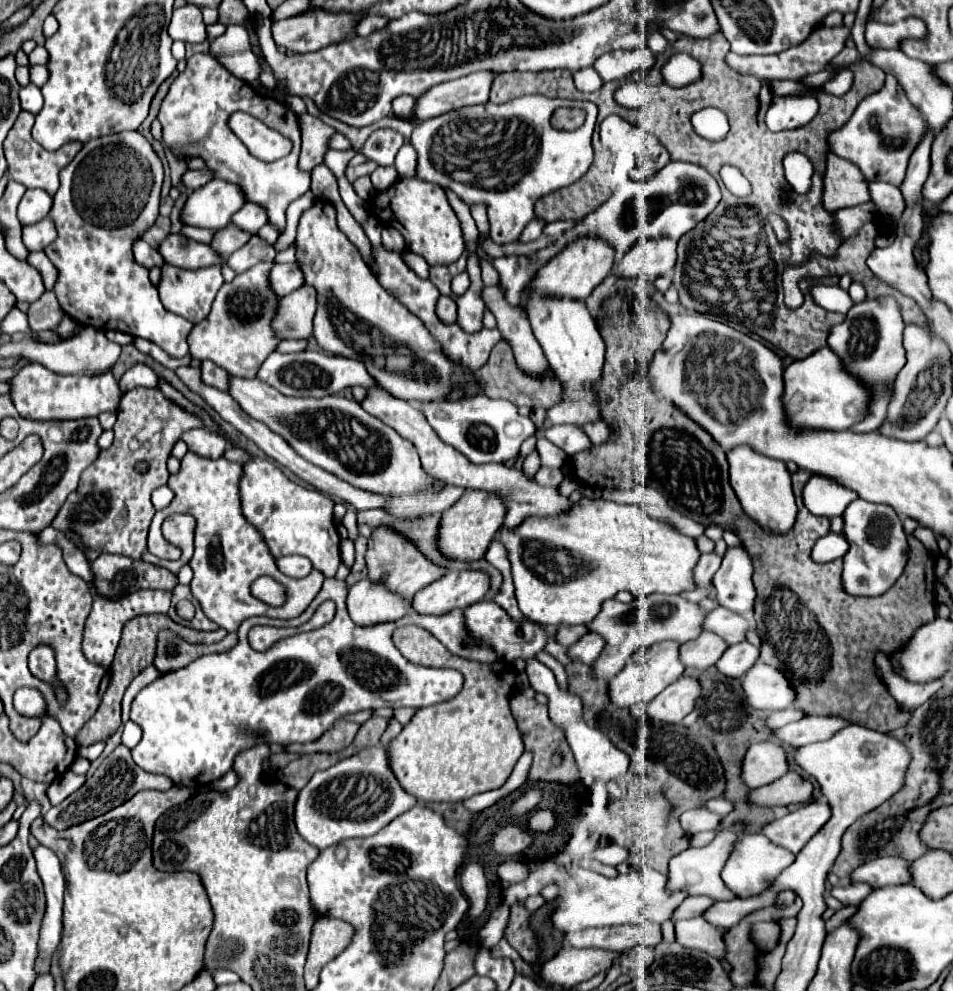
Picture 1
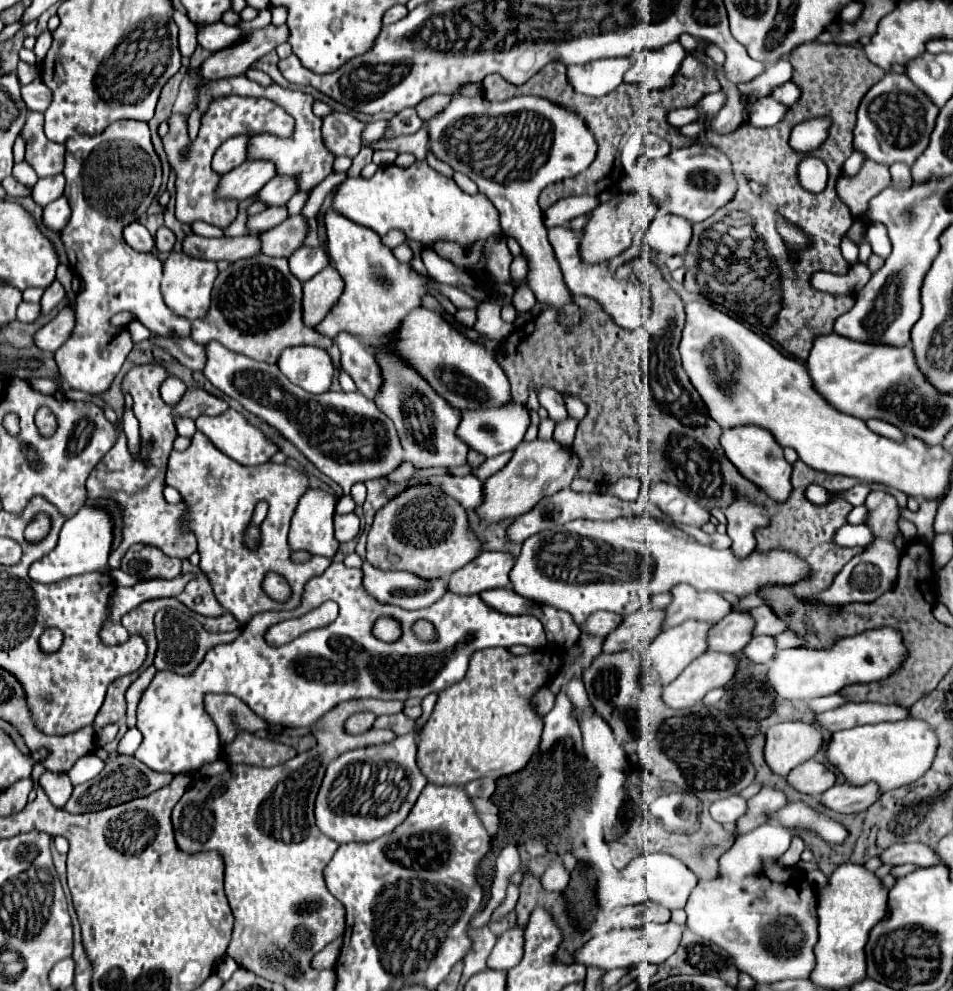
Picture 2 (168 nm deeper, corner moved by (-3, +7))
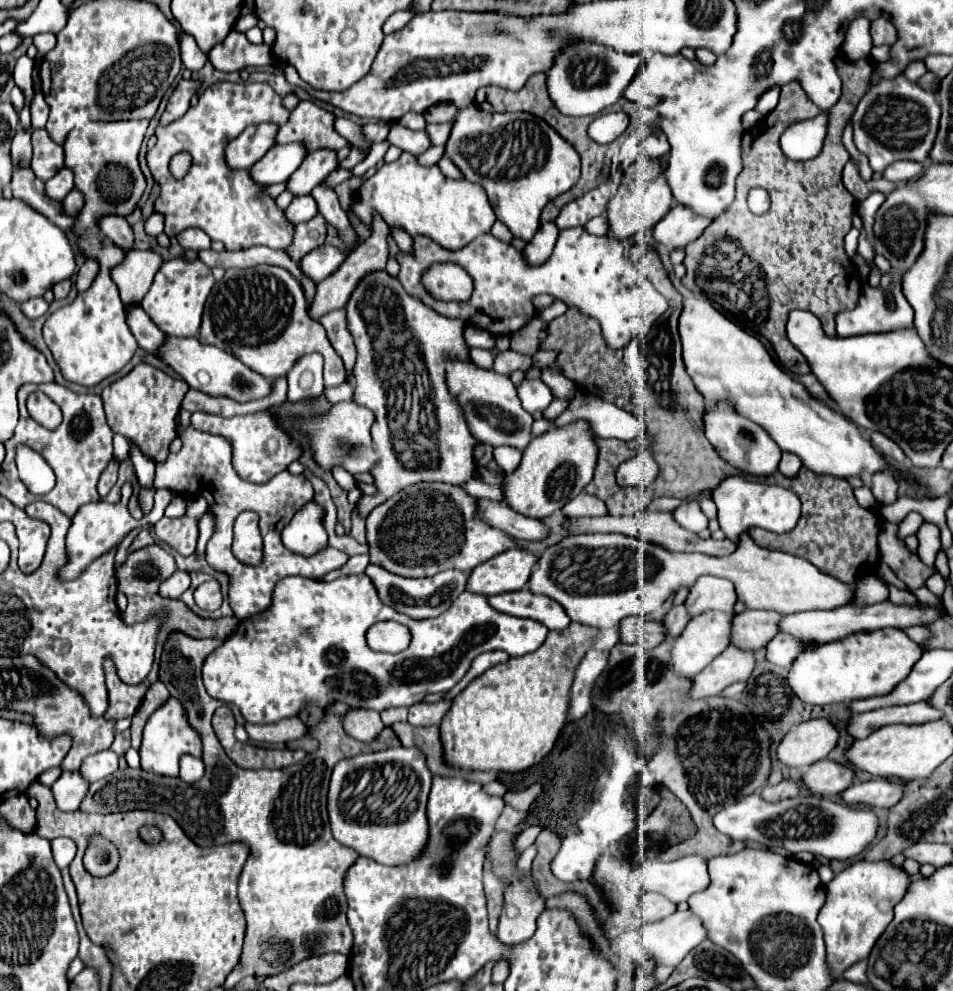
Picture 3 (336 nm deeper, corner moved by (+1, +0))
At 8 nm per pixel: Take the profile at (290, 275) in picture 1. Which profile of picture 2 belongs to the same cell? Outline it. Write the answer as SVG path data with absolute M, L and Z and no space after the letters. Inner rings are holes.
M301 247L293 251L289 257L289 269L301 283L309 281L327 265L329 261L327 261L323 247Z

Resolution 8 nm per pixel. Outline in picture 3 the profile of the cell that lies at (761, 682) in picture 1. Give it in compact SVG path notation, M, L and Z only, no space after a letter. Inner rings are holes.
M875 630L875 632L867 632L867 634L851 634L847 638L835 640L835 642L827 642L821 644L817 650L811 652L803 652L791 666L791 672L787 676L793 692L797 692L797 696L807 702L807 704L835 704L835 702L855 702L855 700L863 700L863 698L871 698L871 696L883 696L887 692L891 692L891 688L895 688L895 684L899 684L899 680L905 680L915 662L921 658L923 648L919 644L915 644L903 630Z

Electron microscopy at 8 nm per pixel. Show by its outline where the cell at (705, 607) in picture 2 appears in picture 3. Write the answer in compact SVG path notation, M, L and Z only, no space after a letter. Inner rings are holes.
M699 576L699 580L691 586L691 592L685 600L687 610L691 616L697 616L705 610L721 610L731 612L737 602L737 592L731 580L719 576Z

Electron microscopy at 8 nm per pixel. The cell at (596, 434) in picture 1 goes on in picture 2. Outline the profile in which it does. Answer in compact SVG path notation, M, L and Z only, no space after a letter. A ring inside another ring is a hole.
M565 397L565 405L567 405L569 415L577 421L583 421L583 417L587 415L587 407L577 397Z

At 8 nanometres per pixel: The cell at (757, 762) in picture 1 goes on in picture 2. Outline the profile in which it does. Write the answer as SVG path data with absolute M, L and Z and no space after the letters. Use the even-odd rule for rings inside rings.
M779 723L767 729L765 733L767 741L765 741L765 749L763 749L763 757L765 763L769 765L769 769L775 775L787 775L791 769L795 769L797 765L805 763L807 759L811 759L819 747L821 747L821 733L815 729L815 725L805 725L805 723Z

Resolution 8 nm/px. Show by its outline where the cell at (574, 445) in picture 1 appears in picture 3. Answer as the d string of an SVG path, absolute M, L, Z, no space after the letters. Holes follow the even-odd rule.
M523 378L521 384L517 386L521 404L527 412L535 412L535 410L545 410L547 404L551 404L553 394L551 388L541 380L541 378Z

